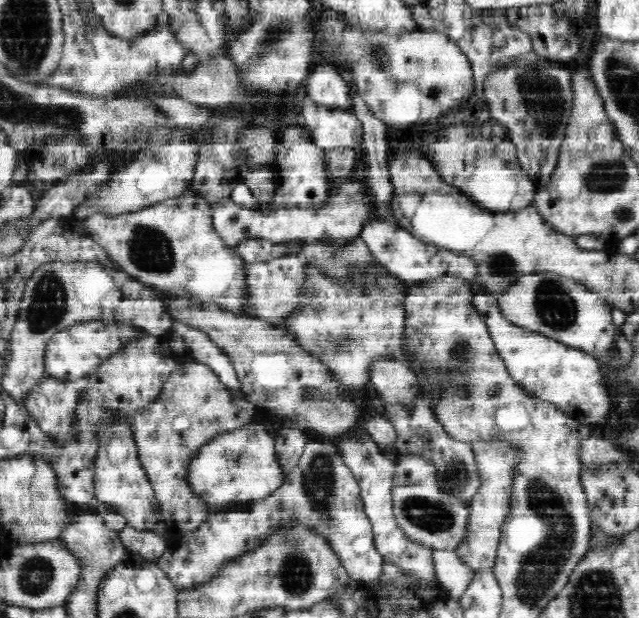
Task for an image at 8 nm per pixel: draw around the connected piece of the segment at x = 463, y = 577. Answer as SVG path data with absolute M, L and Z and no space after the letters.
M434 550L433 563L438 585L449 599L458 601L477 571L468 568L454 550Z

